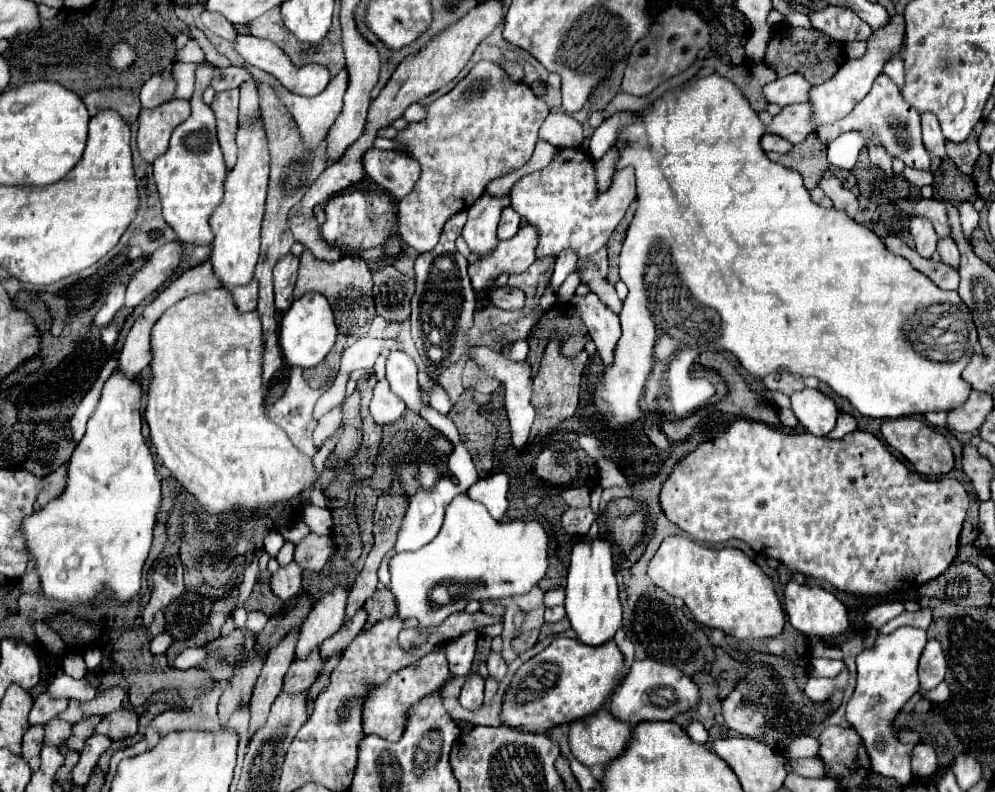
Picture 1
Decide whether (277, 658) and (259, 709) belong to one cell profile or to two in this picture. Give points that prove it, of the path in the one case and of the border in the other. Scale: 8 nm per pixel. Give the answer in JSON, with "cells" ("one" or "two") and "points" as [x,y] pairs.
{"cells":"one","points":[[270,683]]}

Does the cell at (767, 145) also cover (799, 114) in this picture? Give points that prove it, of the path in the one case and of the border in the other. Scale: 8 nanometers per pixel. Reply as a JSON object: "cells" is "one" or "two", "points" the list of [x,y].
{"cells":"two","points":[[765,134],[777,135],[779,138],[785,139],[786,141],[789,141],[793,144]]}

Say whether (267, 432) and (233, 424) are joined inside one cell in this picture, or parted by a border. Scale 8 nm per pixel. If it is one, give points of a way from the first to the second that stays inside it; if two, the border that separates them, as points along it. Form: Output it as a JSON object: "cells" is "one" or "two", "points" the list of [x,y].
{"cells":"one","points":[[250,427]]}

